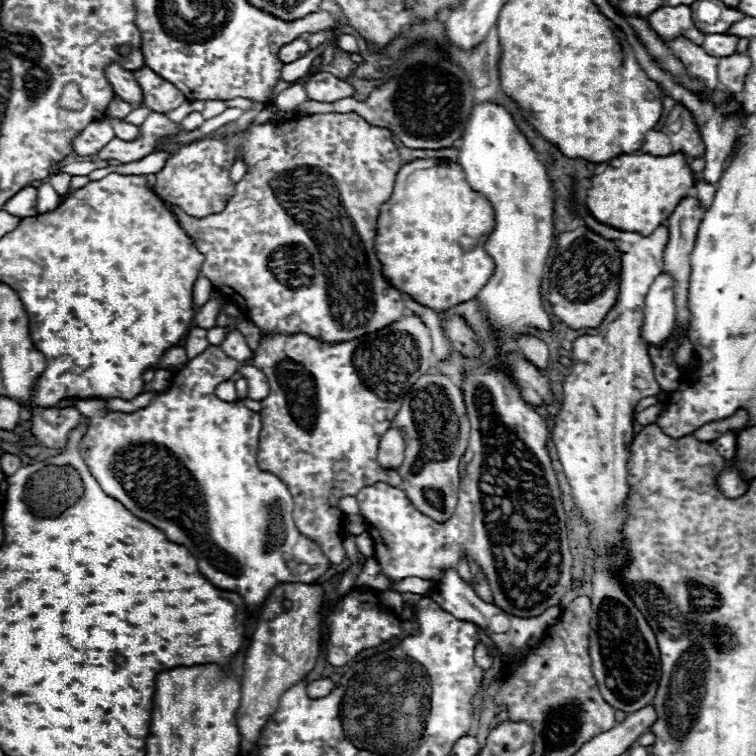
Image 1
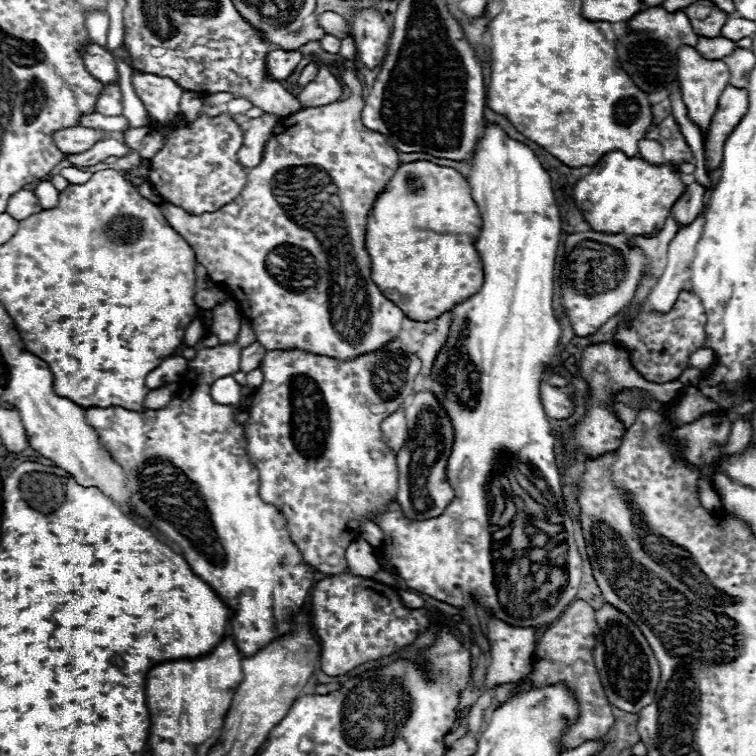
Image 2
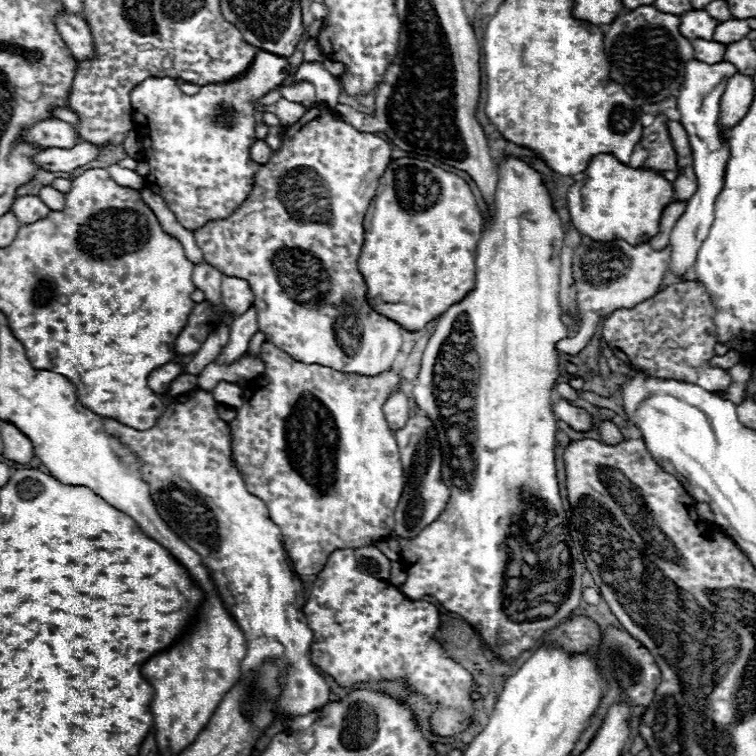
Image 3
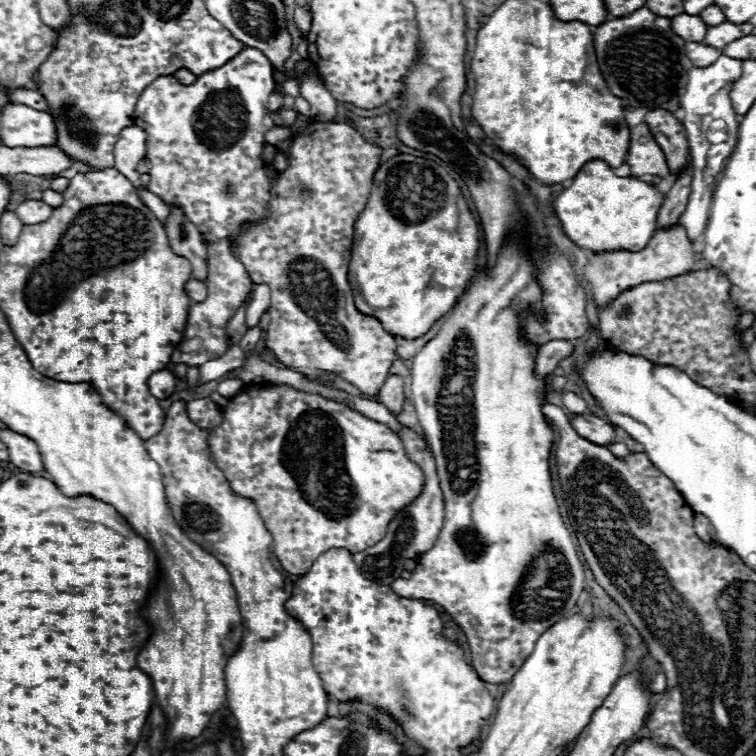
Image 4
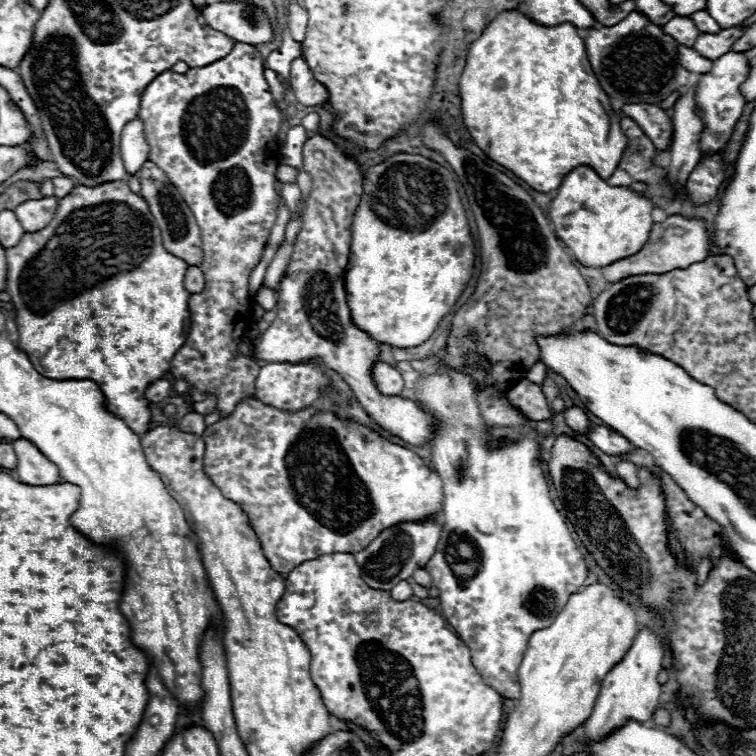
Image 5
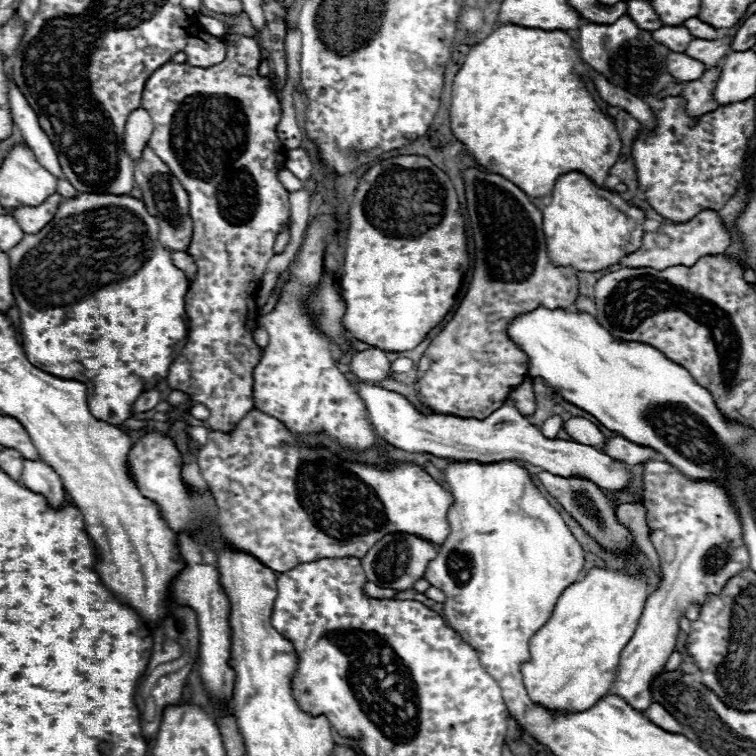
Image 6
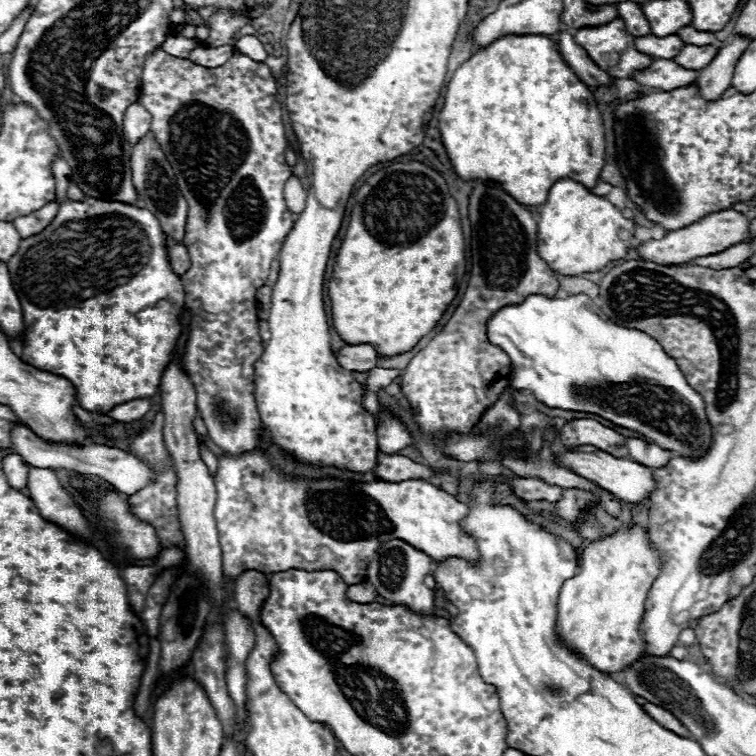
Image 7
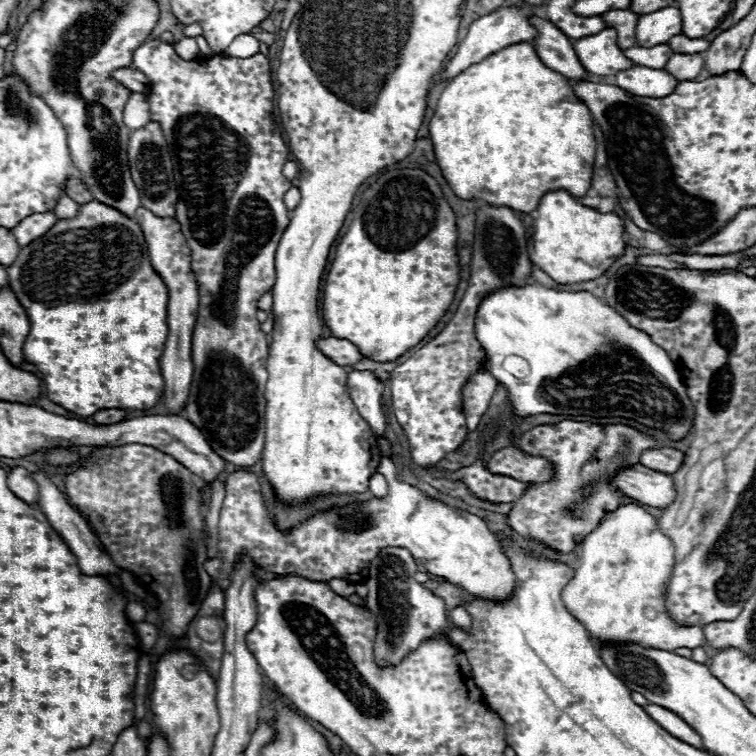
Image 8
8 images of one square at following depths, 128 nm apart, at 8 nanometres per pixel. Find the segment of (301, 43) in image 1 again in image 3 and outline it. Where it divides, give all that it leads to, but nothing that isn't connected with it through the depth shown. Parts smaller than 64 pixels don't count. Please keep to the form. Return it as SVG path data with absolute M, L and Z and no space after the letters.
M258 50L252 66L228 82L200 86L200 92L188 96L180 90L174 78L146 78L132 88L134 120L146 120L144 158L150 166L146 186L162 196L176 220L186 230L196 230L212 220L224 220L232 214L254 188L258 162L250 158L250 146L256 142L256 100L278 88L288 78L288 62L266 50Z

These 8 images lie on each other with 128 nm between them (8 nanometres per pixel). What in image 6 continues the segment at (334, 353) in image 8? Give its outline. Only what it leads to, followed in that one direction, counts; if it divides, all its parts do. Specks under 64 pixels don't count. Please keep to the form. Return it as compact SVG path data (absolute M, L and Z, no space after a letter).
M368 348L352 354L350 370L364 382L380 382L390 376L390 360L384 350Z

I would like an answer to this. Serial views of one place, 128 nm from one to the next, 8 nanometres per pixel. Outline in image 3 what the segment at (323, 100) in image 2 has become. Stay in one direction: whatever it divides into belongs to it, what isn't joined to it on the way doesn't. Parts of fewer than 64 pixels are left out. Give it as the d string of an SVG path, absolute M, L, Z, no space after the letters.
M308 40L308 42L304 44L304 58L306 58L308 62L324 62L324 60L326 60L322 54L318 54L320 50L318 50L316 46L318 46L318 44L316 44L314 40Z

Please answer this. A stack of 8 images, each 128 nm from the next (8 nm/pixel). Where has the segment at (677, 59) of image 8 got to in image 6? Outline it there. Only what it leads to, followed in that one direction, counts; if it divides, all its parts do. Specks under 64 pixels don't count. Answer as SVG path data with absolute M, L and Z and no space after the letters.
M724 36L720 40L700 40L694 38L684 54L692 54L692 58L700 58L706 66L716 66L730 52L730 38Z

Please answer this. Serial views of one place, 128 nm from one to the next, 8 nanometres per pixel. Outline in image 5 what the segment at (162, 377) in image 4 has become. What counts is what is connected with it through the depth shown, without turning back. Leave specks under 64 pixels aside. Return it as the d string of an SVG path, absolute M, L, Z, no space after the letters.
M164 378L152 382L152 384L148 386L148 390L146 390L144 396L146 396L146 400L148 400L150 404L158 404L158 402L162 402L164 398L170 396L170 382L164 380Z

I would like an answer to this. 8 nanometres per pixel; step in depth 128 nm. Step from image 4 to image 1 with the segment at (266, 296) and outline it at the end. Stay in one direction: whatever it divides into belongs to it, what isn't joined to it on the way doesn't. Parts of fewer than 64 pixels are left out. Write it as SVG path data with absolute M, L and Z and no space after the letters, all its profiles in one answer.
M208 346L206 356L198 356L198 362L200 368L194 366L186 366L182 368L180 372L174 374L174 380L172 380L172 386L164 392L160 392L158 396L154 396L154 400L150 402L150 406L142 408L142 410L136 410L132 414L126 414L126 412L110 412L106 408L106 402L104 400L76 400L76 408L80 410L80 414L88 420L88 430L84 434L84 438L80 440L80 454L84 458L84 462L88 464L92 476L100 482L102 490L116 498L124 508L128 508L132 514L136 514L136 518L156 526L158 530L164 530L164 534L176 542L176 544L182 544L186 546L192 556L198 560L198 570L218 588L222 590L230 590L230 592L236 592L242 596L244 604L246 604L246 610L248 614L256 614L260 606L264 606L268 594L280 584L280 582L318 582L318 578L330 568L326 556L320 552L318 544L312 542L310 538L302 536L296 526L294 526L294 520L292 520L292 510L294 510L294 500L292 500L292 494L288 490L288 486L278 480L276 476L272 476L270 472L264 472L258 468L258 462L256 462L256 448L258 448L258 436L260 436L260 428L262 428L262 422L260 422L260 414L258 412L252 412L248 410L240 400L238 402L224 402L220 398L216 398L214 390L220 382L232 378L232 374L238 372L240 368L240 362L236 362L234 358L228 358L220 346Z

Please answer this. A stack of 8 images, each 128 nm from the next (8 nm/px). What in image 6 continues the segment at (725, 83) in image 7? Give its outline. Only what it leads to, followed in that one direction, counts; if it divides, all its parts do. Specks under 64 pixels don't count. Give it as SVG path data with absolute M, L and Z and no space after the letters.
M714 66L714 68L708 68L702 74L702 78L684 84L682 94L688 100L686 108L688 108L690 116L702 116L702 114L718 108L718 102L712 98L712 90L716 88L718 78L720 78L720 66Z

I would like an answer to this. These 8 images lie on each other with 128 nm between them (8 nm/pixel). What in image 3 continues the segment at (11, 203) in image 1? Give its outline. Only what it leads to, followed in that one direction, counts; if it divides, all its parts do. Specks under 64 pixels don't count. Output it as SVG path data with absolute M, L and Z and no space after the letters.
M20 196L12 204L12 212L16 214L16 218L20 218L22 224L28 224L46 218L50 214L50 208L44 206L44 202L38 196Z

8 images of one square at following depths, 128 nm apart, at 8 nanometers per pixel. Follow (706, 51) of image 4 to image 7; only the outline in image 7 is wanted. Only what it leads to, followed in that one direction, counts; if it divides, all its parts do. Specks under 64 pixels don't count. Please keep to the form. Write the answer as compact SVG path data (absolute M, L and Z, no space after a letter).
M654 60L652 66L636 72L632 78L640 86L650 86L650 88L660 88L664 92L684 88L696 80L696 70L686 70L678 66L674 60Z

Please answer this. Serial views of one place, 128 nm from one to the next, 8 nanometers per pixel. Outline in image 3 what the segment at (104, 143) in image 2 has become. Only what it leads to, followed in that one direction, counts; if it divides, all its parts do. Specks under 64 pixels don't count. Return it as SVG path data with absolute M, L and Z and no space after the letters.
M82 142L74 148L42 148L32 160L40 170L46 172L70 172L98 156L98 148Z

